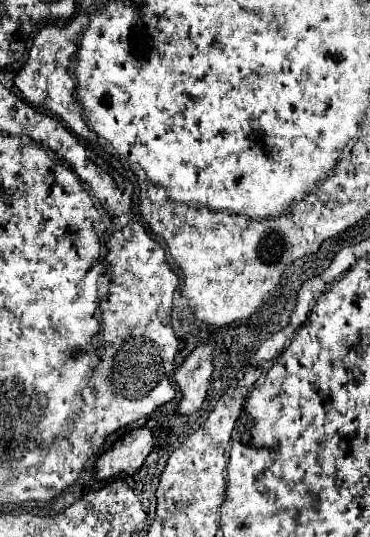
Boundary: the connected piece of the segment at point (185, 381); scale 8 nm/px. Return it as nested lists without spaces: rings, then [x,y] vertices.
[[[208,345],[196,347],[186,357],[186,361],[174,371],[174,381],[182,393],[182,399],[176,407],[176,415],[192,415],[204,403],[214,371],[212,351],[214,349]]]

